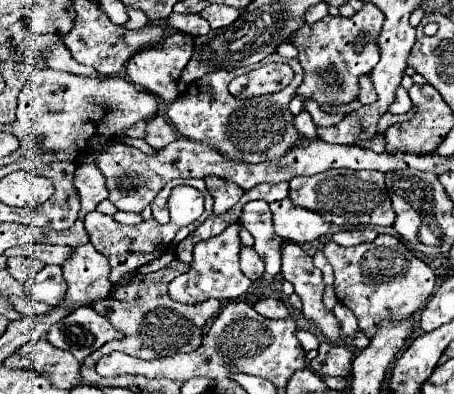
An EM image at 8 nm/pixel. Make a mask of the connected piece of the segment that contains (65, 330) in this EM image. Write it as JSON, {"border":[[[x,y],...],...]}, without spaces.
{"border":[[[89,306],[73,310],[47,332],[47,340],[55,348],[71,352],[77,360],[87,358],[115,338],[117,330],[109,324],[109,320]]]}

